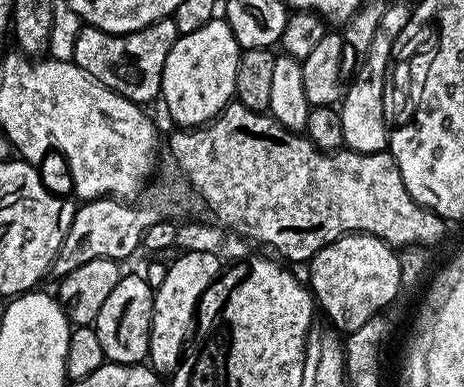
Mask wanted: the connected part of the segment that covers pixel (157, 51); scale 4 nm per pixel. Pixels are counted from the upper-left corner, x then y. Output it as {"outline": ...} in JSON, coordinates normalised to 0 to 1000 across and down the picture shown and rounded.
{"outline":[[[369,44],[345,49],[319,70],[269,90],[248,90],[209,70],[181,65],[168,85],[168,106],[159,106],[153,160],[175,173],[194,199],[203,199],[203,209],[228,220],[282,266],[319,271],[325,256],[345,256],[349,178],[381,98],[384,83]]]}

